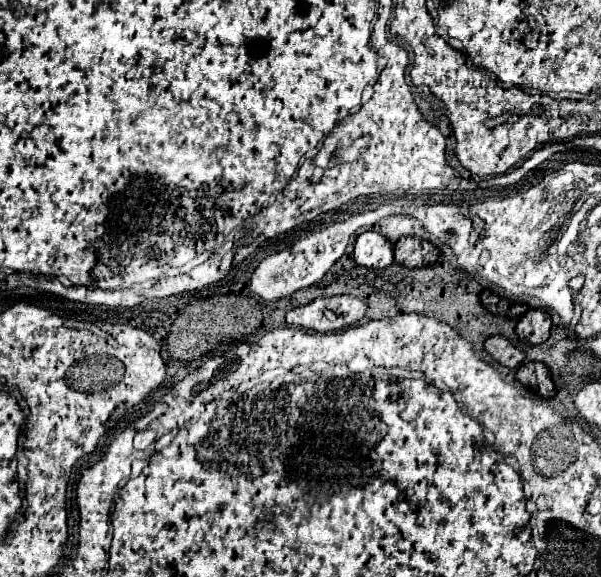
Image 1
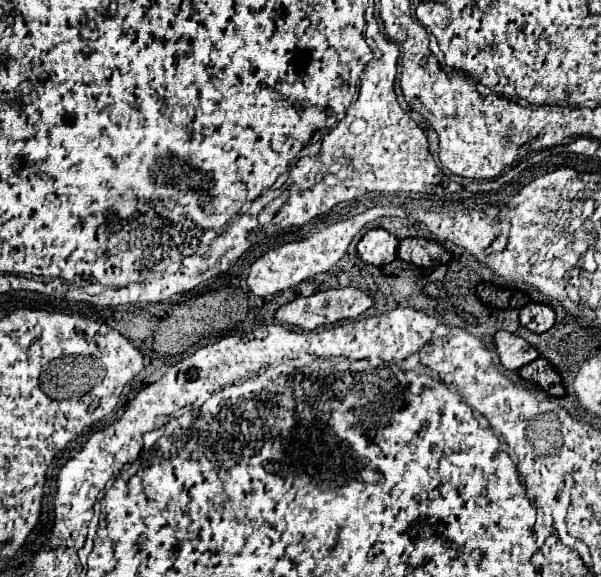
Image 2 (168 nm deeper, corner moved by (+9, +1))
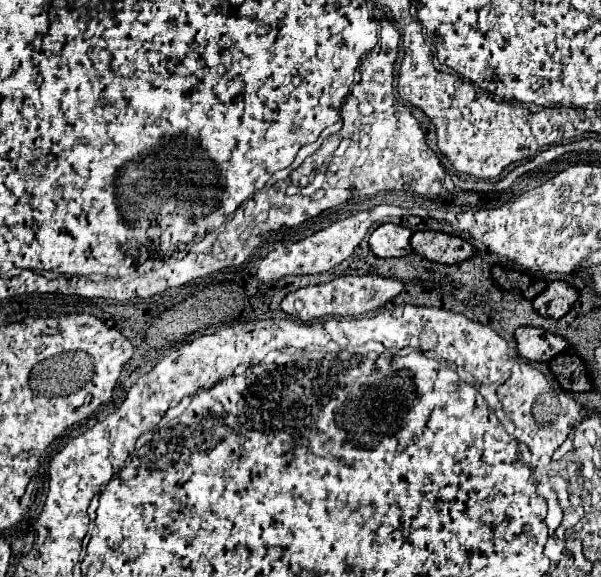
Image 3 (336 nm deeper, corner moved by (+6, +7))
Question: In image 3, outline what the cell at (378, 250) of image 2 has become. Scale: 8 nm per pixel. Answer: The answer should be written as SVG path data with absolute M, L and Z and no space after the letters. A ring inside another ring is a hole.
M385 223L371 233L369 247L377 257L403 257L411 253L409 237L411 231L407 227Z

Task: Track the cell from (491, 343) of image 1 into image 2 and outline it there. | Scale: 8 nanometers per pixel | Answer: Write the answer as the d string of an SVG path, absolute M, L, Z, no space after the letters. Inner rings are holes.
M498 331L494 337L500 361L506 369L520 369L528 365L530 361L538 359L540 353L536 347L526 343L522 337L508 333L508 331Z

